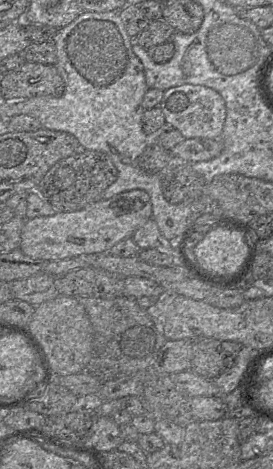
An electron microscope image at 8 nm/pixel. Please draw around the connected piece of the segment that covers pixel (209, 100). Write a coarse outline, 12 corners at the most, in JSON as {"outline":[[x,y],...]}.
{"outline":[[212,88],[163,92],[165,122],[185,139],[221,137],[226,104]]}

